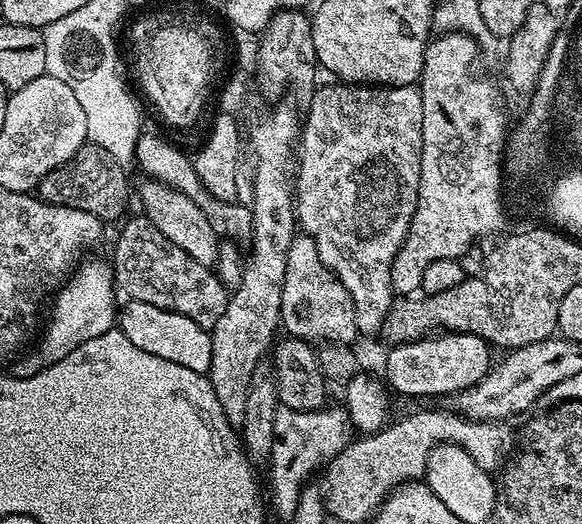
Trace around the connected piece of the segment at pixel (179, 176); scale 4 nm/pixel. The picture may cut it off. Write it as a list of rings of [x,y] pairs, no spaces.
[[[149,132],[142,133],[137,140],[135,149],[135,159],[146,170],[148,177],[154,182],[161,182],[165,186],[175,188],[179,192],[183,192],[183,196],[191,196],[191,200],[195,200],[195,204],[199,204],[199,208],[203,208],[203,216],[207,216],[211,228],[215,228],[218,239],[232,240],[238,244],[249,244],[253,241],[253,211],[248,205],[241,206],[240,201],[223,202],[215,200],[215,196],[211,196],[207,192],[207,188],[203,188],[203,184],[199,180],[199,176],[193,167],[193,159],[187,153],[184,154],[177,146],[172,146],[169,142],[164,142],[161,138]]]

